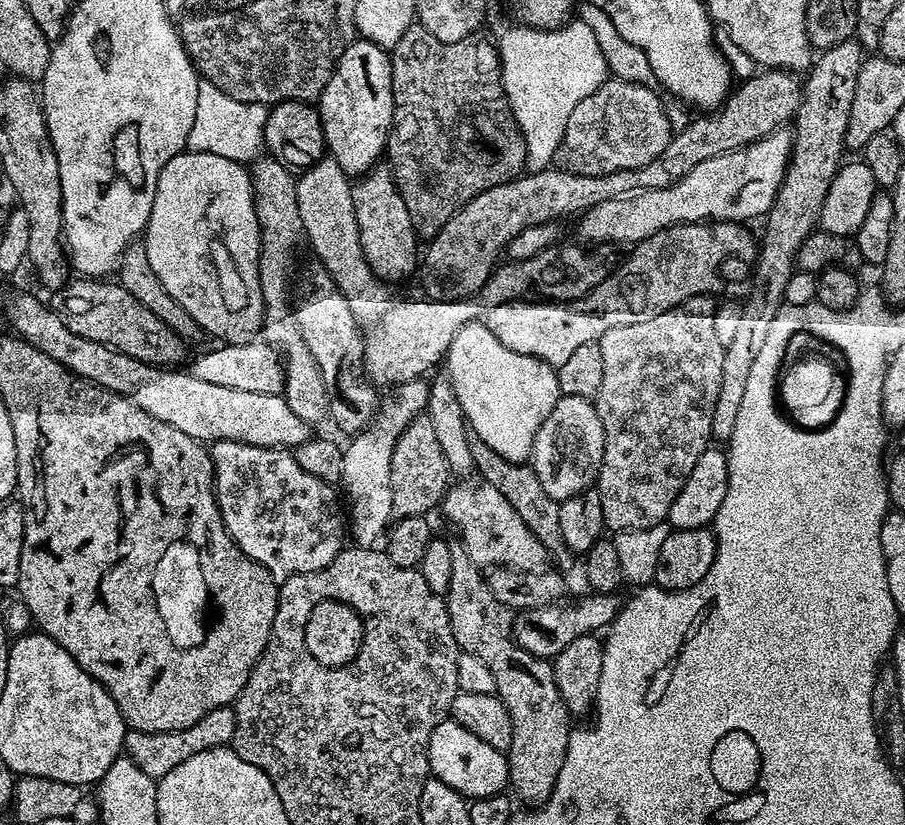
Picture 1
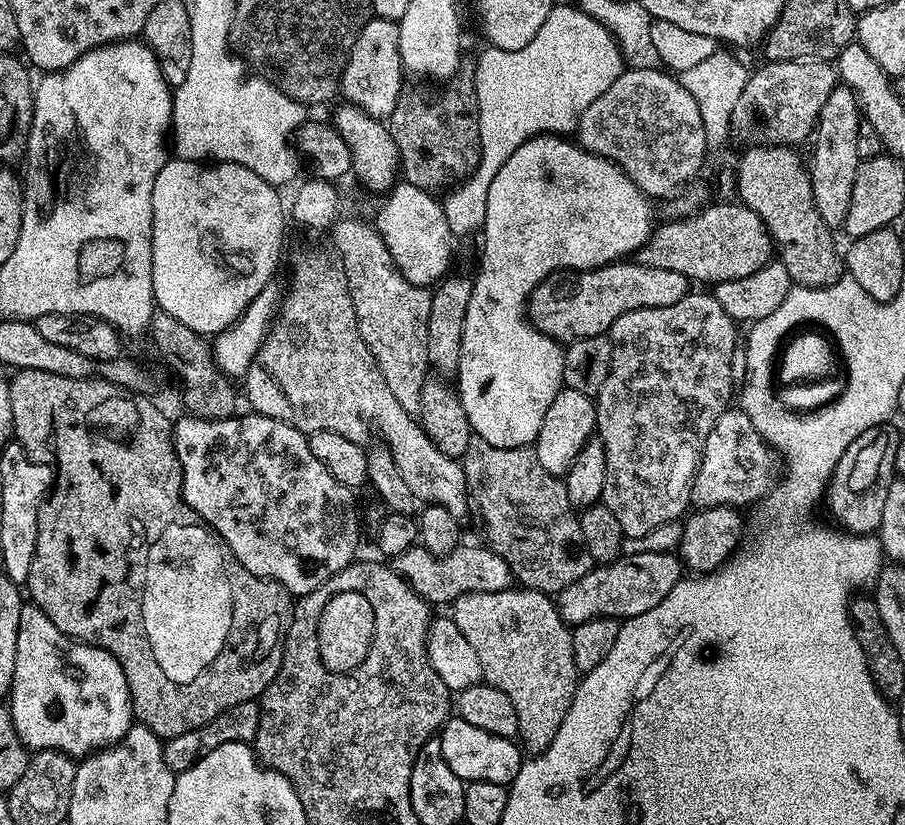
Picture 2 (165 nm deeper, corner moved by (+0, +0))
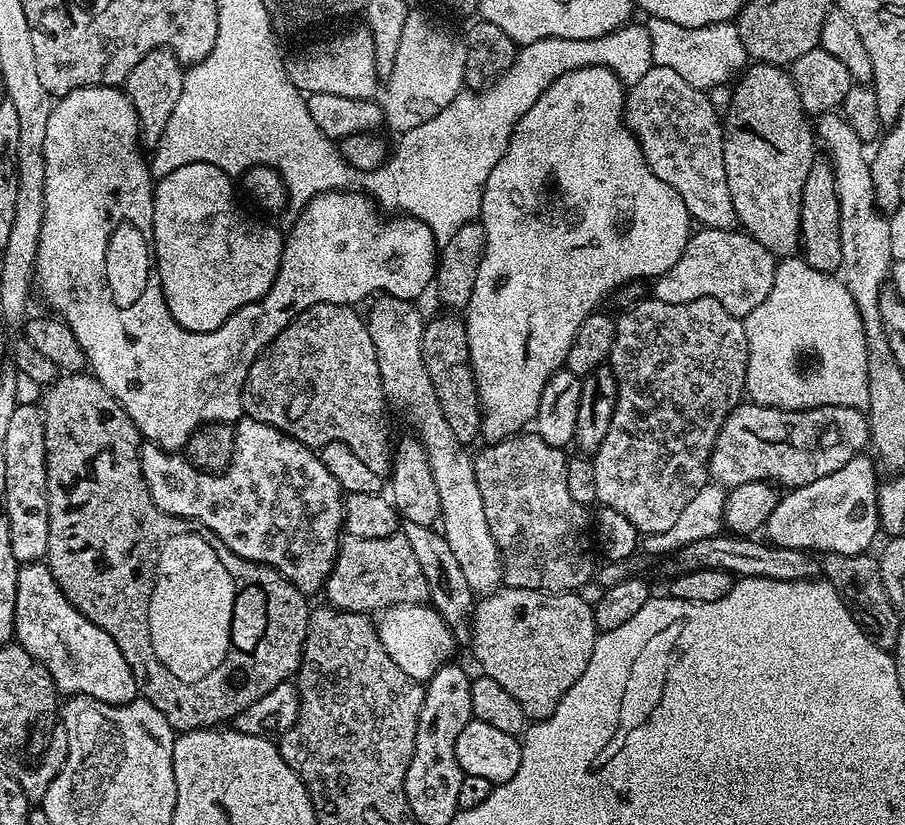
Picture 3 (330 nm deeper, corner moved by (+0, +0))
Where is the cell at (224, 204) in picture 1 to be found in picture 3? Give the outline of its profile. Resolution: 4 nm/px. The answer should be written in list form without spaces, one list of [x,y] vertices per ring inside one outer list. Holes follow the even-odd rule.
[[[206,162],[178,166],[174,174],[159,177],[154,184],[152,229],[158,274],[174,322],[191,332],[218,330],[234,310],[265,296],[278,274],[284,249],[282,232],[260,220],[251,220],[240,209],[232,184],[233,177]]]

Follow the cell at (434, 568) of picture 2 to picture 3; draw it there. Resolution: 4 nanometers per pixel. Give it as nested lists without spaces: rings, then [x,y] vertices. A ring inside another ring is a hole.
[[[397,534],[390,538],[358,538],[357,536],[345,535],[340,542],[340,549],[336,555],[334,566],[328,575],[328,581],[324,583],[322,589],[323,595],[328,595],[327,603],[334,608],[340,608],[344,612],[363,612],[365,614],[372,614],[372,611],[383,610],[385,608],[392,608],[396,604],[423,604],[429,599],[429,590],[426,578],[423,576],[422,570],[419,568],[418,559],[414,556],[414,552],[410,548],[410,544],[404,536]]]

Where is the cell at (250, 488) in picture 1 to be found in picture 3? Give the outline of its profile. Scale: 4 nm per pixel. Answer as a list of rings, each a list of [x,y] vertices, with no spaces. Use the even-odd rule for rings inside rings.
[[[241,418],[234,425],[236,441],[234,454],[222,472],[204,472],[195,468],[187,455],[168,452],[156,444],[147,442],[140,446],[142,478],[154,498],[154,506],[171,516],[183,516],[209,528],[215,536],[222,538],[234,554],[270,566],[280,572],[299,592],[319,593],[328,581],[330,570],[336,561],[344,532],[345,493],[334,482],[326,466],[322,466],[319,455],[293,436],[287,436],[266,422]]]

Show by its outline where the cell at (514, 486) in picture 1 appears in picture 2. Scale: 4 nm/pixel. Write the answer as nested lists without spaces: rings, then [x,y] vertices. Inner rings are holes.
[[[474,434],[462,463],[468,499],[484,523],[487,547],[510,566],[517,585],[558,594],[594,567],[582,538],[580,517],[566,494],[564,481],[536,460],[535,447],[503,448]]]

